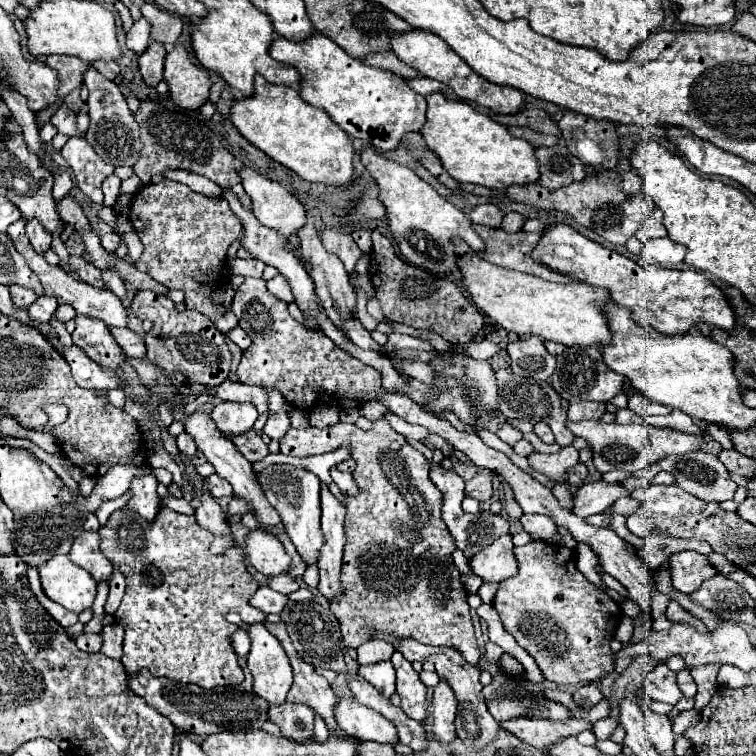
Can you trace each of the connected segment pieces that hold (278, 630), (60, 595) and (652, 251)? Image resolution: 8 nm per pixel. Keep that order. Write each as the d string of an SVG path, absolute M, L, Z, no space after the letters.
M265 622L265 628L281 642L283 650L287 652L289 660L291 660L291 668L293 668L293 676L295 676L295 682L289 690L289 696L287 700L293 700L293 702L301 702L301 704L307 704L311 706L315 712L319 712L327 724L329 730L335 730L339 734L343 734L339 730L339 726L335 724L335 716L333 716L333 706L335 706L335 692L331 690L329 682L317 674L317 670L303 662L297 654L297 650L293 648L291 644L291 638L285 630L285 624L283 622Z
M67 554L45 562L43 568L39 568L39 576L45 594L53 602L77 614L91 608L97 594L97 582L87 570L73 564Z
M659 238L659 240L649 240L641 252L645 262L659 264L663 268L679 266L683 262L683 256L687 254L687 248L681 244L669 240L669 238Z

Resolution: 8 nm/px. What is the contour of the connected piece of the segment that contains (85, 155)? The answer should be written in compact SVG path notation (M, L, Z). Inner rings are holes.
M83 136L69 138L67 144L61 148L61 156L69 164L79 190L87 194L91 202L103 204L101 182L111 176L115 168L111 168L109 162L101 160Z

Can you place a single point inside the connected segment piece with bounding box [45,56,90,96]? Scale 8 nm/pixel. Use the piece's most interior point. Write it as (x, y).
(71, 69)

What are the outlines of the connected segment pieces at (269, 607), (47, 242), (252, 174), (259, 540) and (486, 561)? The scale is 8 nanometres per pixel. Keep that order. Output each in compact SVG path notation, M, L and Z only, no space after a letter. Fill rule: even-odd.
M269 586L259 588L259 590L255 592L255 596L251 598L251 606L259 608L259 610L263 610L263 612L267 612L267 614L271 614L271 612L273 612L273 614L281 614L283 608L287 606L287 602L289 602L287 596L283 596L283 594L279 594L279 592L271 590Z
M37 218L27 220L25 234L27 234L31 246L35 248L35 252L39 252L39 254L43 254L51 246L51 234L43 228L43 224Z
M241 168L239 170L239 178L241 178L241 184L245 188L245 192L251 196L253 200L253 212L255 216L259 218L261 224L269 226L269 228L275 228L279 234L283 236L291 236L295 234L301 226L303 226L303 220L305 220L305 208L303 204L281 184L281 182L275 182L275 180L269 180L265 178L263 174L259 174L257 170L253 168Z
M263 530L249 532L245 552L247 552L249 564L269 578L289 572L291 556L285 552L283 544L275 536Z
M511 534L499 536L491 546L475 554L469 562L471 570L481 576L485 582L503 582L517 572L517 560L513 554Z

